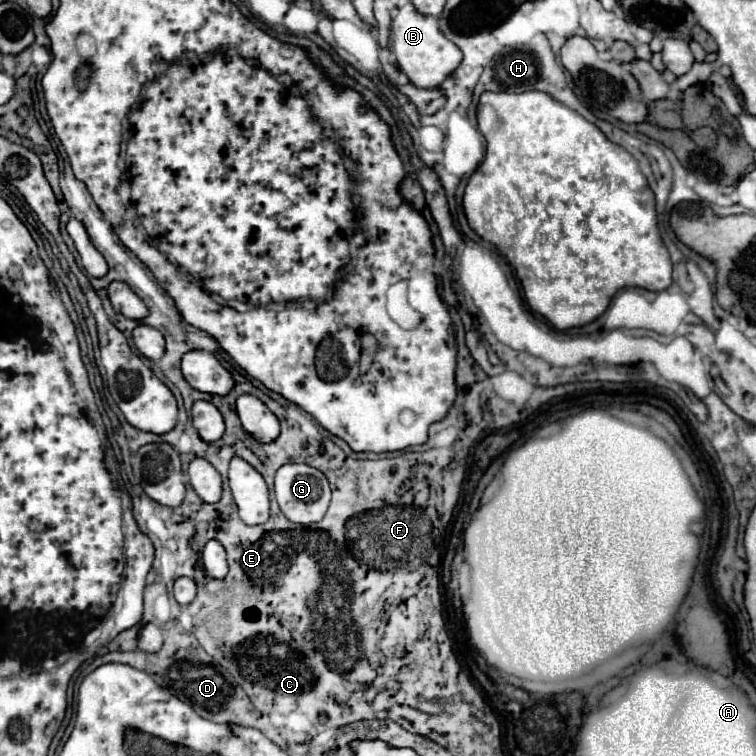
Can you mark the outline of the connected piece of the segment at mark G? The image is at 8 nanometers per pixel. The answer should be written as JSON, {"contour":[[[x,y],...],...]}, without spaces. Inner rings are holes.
{"contour":[[[282,465],[276,473],[274,481],[274,491],[276,491],[276,501],[282,509],[282,513],[298,525],[308,525],[308,523],[318,523],[324,519],[328,505],[330,505],[330,485],[328,479],[324,477],[322,471],[310,467],[310,465]]]}

